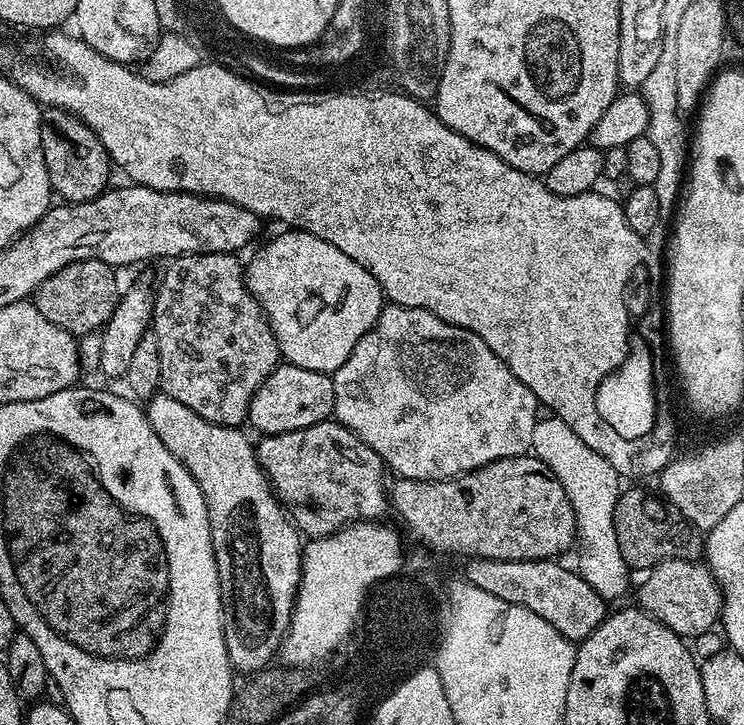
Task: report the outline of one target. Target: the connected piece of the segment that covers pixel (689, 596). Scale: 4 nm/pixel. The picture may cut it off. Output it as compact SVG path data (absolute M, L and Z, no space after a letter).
M669 558L657 564L645 576L648 577L641 582L640 589L636 592L640 599L637 600L639 607L674 630L674 634L681 638L704 636L712 627L717 627L724 599L707 563L697 562L692 558Z

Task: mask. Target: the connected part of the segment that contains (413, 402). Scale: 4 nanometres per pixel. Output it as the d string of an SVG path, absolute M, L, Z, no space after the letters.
M385 303L384 309L380 311L380 317L376 319L376 325L354 346L350 358L338 366L338 370L331 373L334 382L334 406L332 407L334 419L344 427L351 435L355 436L365 448L374 450L389 469L396 471L397 477L406 480L450 480L463 476L466 472L473 472L475 468L486 466L495 460L510 458L511 456L523 456L531 446L531 434L538 419L538 401L536 395L528 389L519 378L470 330L462 326L454 326L438 314L430 314L425 308L407 308L401 304Z

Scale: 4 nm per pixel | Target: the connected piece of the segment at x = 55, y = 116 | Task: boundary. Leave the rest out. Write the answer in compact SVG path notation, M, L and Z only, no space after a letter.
M45 107L40 121L42 134L42 154L46 158L46 170L52 183L53 193L61 201L70 204L84 204L96 196L101 196L109 187L108 152L96 137L92 128L86 126L77 116L72 116L64 108Z

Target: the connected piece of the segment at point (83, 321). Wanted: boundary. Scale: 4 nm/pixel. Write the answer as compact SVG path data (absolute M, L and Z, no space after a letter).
M79 260L58 270L34 293L34 303L42 318L62 326L71 336L81 338L91 332L99 333L114 314L118 299L116 276L113 265L101 260Z

